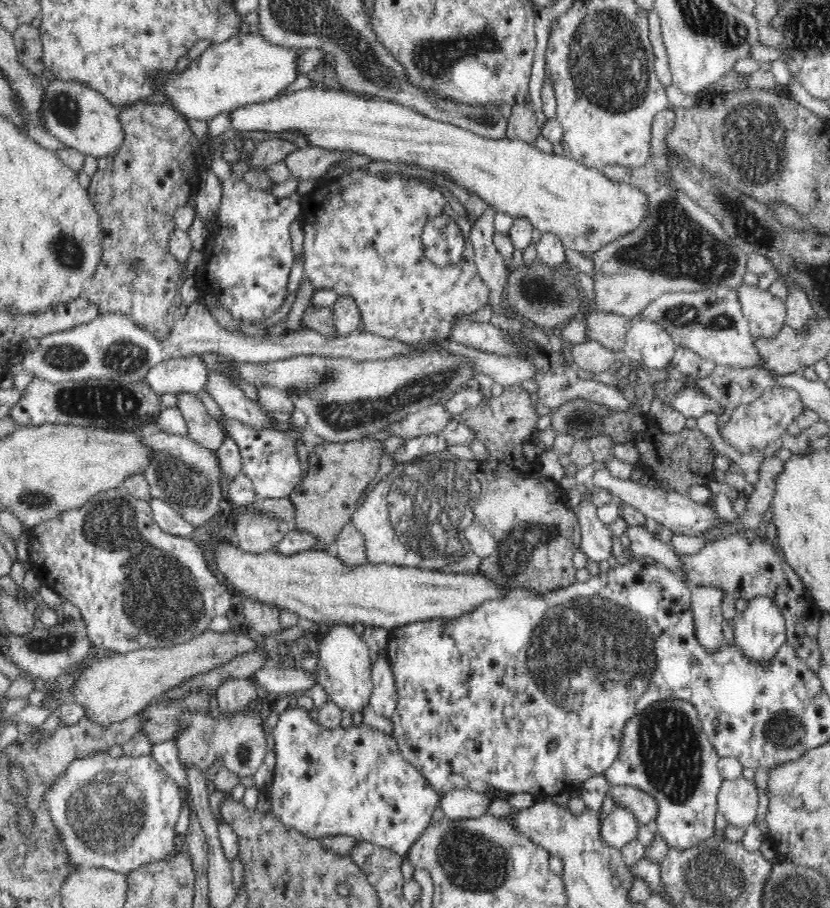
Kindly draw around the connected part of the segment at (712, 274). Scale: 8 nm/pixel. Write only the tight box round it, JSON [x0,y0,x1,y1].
[593,164,747,320]

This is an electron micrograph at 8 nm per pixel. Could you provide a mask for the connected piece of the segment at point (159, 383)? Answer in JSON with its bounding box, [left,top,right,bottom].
[145,355,208,397]

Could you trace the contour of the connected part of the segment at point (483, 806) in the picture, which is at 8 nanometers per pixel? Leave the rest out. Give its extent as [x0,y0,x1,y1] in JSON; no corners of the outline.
[439,789,491,819]

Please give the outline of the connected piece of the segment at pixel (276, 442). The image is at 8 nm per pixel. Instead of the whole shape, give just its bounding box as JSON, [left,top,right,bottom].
[218,416,302,499]

